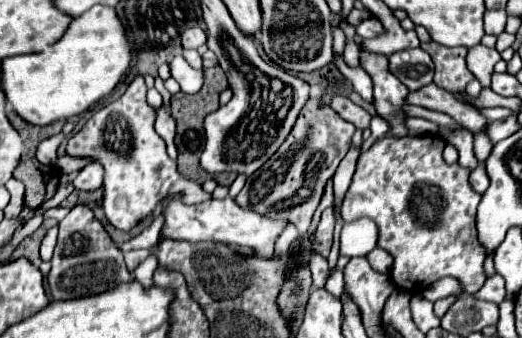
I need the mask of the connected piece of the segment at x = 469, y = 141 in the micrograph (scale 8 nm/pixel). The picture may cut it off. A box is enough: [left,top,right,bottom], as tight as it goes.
[440,126,478,170]

